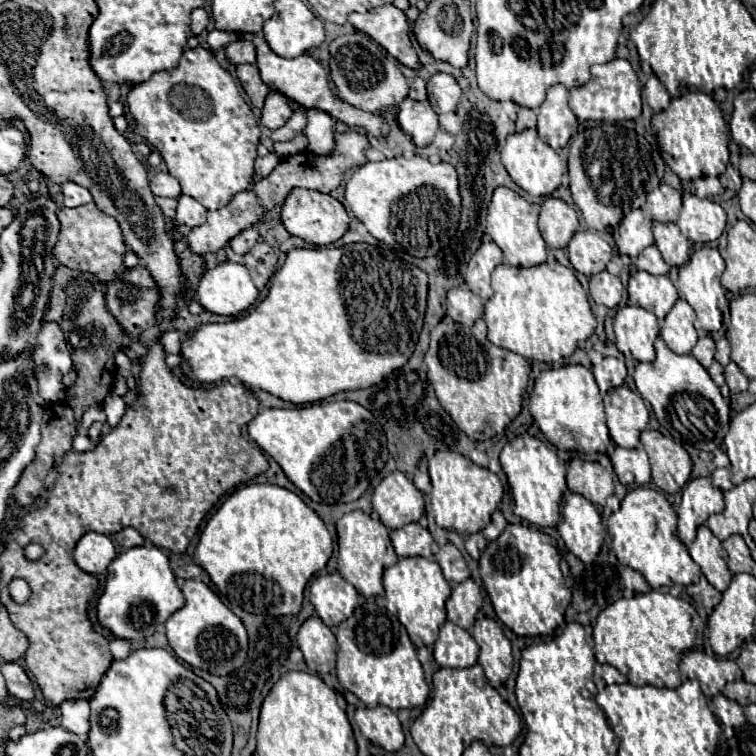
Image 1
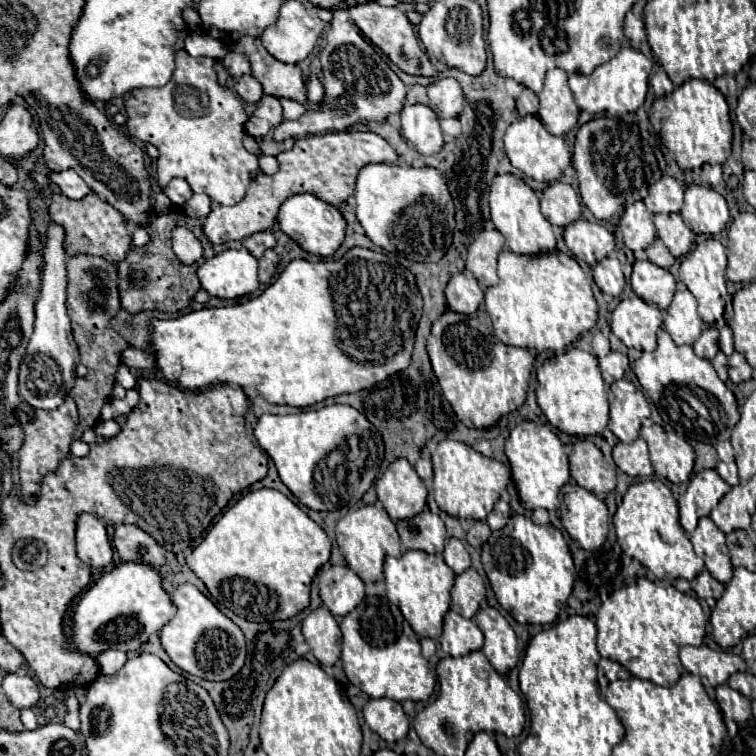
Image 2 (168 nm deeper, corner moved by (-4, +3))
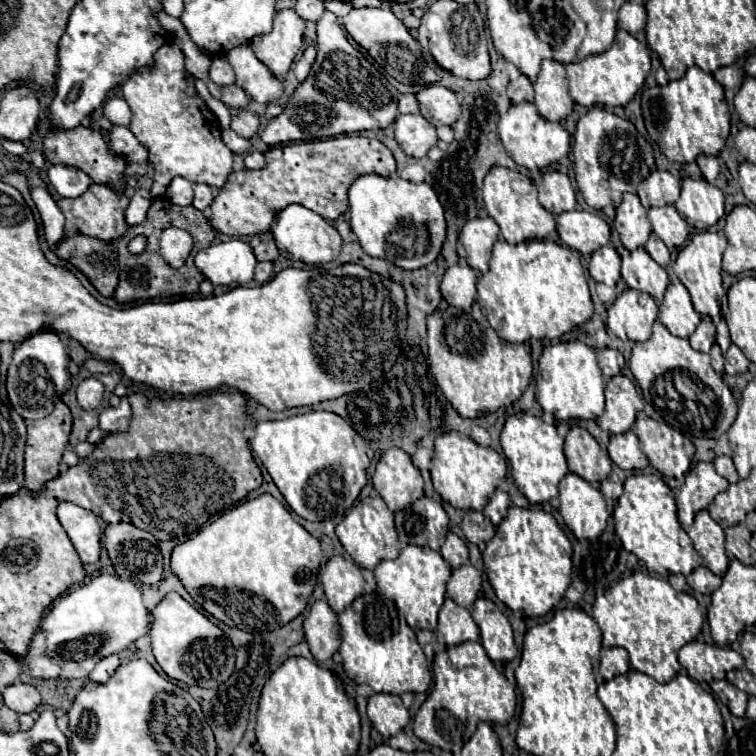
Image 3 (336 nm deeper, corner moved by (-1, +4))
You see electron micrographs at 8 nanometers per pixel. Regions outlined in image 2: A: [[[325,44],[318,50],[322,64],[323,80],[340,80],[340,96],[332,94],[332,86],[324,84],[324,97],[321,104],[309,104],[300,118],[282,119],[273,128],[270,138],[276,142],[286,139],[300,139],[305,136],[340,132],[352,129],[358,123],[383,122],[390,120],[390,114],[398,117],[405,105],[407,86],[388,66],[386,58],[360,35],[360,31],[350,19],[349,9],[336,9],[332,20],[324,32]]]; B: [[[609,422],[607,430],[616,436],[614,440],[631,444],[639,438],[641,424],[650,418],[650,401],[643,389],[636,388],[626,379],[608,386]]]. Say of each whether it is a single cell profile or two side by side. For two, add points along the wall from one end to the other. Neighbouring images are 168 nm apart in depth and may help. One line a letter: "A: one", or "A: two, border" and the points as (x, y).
A: one
B: one

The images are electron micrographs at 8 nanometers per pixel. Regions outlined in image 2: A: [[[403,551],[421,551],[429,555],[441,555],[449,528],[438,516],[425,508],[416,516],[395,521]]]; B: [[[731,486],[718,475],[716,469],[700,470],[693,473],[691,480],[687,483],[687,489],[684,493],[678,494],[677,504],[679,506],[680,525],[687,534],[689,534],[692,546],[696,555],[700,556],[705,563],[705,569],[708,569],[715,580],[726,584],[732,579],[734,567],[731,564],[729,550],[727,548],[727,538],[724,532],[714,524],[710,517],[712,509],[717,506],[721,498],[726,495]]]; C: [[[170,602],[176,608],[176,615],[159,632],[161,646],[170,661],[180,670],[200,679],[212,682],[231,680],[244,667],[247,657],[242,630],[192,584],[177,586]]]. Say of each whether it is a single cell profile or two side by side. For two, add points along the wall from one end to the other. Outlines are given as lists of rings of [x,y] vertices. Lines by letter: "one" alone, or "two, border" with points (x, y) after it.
A: one
B: two, border (708, 517), (703, 516), (697, 522), (691, 535)
C: one

